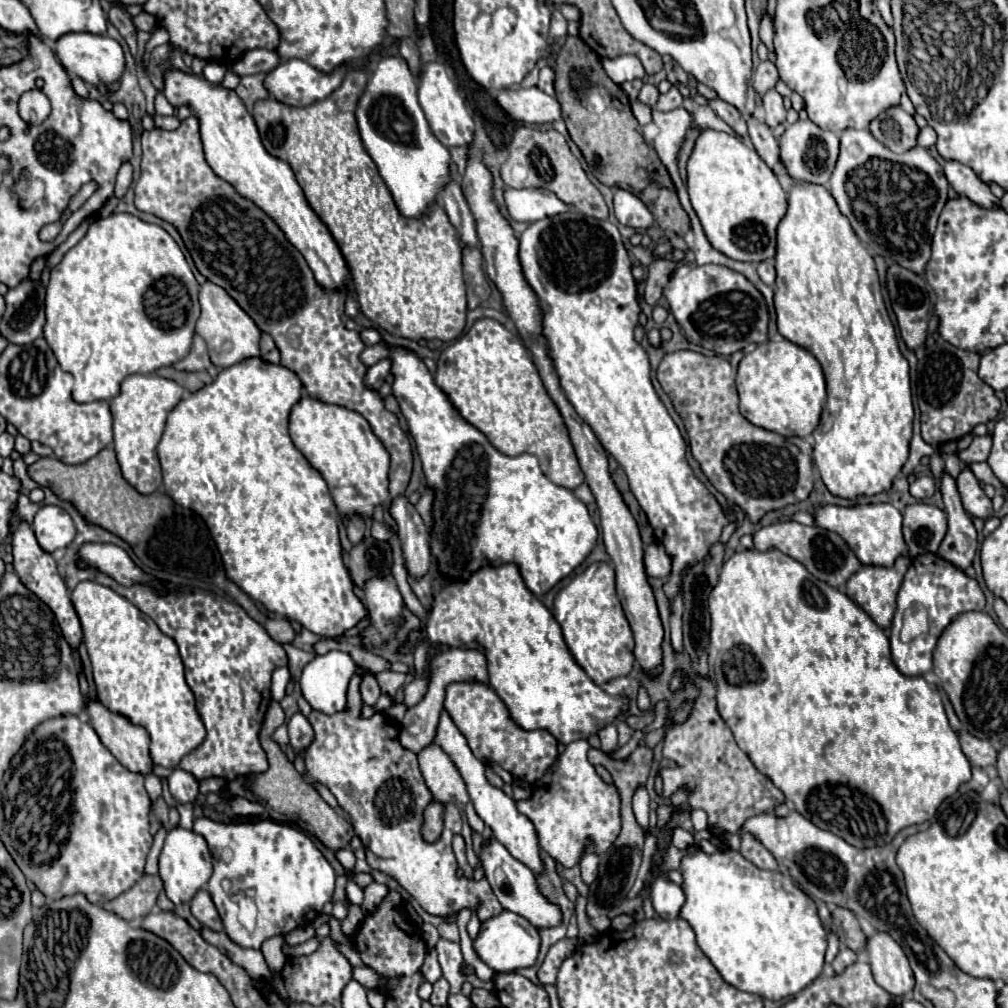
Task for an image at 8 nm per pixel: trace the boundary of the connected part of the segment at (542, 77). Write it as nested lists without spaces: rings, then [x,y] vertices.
[[[543,66],[543,68],[541,68],[541,74],[539,74],[539,84],[537,84],[537,88],[541,88],[541,90],[543,90],[545,94],[549,94],[549,96],[555,96],[553,80],[555,80],[555,72],[553,72],[553,68]]]

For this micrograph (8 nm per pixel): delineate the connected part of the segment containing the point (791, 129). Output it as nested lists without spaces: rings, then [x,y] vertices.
[[[797,120],[795,124],[787,126],[785,134],[781,136],[781,160],[795,182],[813,182],[825,186],[833,174],[833,166],[839,154],[839,136],[827,130],[821,130],[811,120]]]

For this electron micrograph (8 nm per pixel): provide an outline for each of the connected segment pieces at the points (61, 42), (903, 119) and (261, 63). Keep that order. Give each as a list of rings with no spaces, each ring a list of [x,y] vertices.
[[[69,32],[55,42],[55,56],[69,74],[83,78],[91,86],[103,86],[103,84],[117,82],[125,70],[123,48],[119,46],[119,42],[107,36],[99,36],[99,34]]]
[[[891,108],[879,114],[869,126],[873,138],[877,138],[883,146],[893,150],[895,154],[903,154],[917,146],[919,126],[915,124],[913,116],[903,112],[901,108]]]
[[[257,48],[257,50],[251,50],[251,52],[245,52],[235,64],[233,64],[233,70],[239,74],[239,76],[247,76],[247,74],[257,74],[257,72],[271,72],[275,66],[281,64],[281,56],[277,52],[271,52],[271,50],[263,50],[263,48]]]

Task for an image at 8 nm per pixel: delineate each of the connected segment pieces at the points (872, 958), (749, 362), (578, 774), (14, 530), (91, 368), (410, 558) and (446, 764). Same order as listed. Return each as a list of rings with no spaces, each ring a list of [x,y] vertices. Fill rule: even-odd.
[[[879,932],[877,936],[869,938],[867,952],[873,978],[883,990],[897,998],[903,998],[913,992],[915,982],[909,960],[901,946],[889,934]]]
[[[789,340],[765,342],[745,354],[739,362],[737,390],[741,414],[751,424],[781,436],[809,436],[817,428],[825,404],[825,378],[821,364],[813,354]]]
[[[587,740],[571,742],[559,756],[559,762],[533,784],[533,796],[517,802],[519,812],[533,822],[541,850],[565,868],[581,862],[581,854],[585,854],[589,842],[593,842],[597,854],[603,854],[621,832],[621,796],[613,790],[613,784],[603,782],[597,774],[595,766],[587,760],[587,750]]]
[[[15,510],[13,516],[11,516],[11,544],[13,544],[13,566],[15,566],[15,572],[17,576],[21,578],[21,582],[37,596],[41,598],[53,612],[55,612],[55,618],[63,630],[63,636],[65,640],[75,648],[79,642],[81,642],[81,628],[79,628],[79,618],[77,618],[77,612],[71,604],[71,598],[69,598],[69,592],[65,588],[65,582],[61,580],[61,576],[57,574],[57,562],[51,554],[47,554],[45,550],[41,550],[35,534],[33,534],[33,528],[29,522],[25,522],[19,512]]]
[[[111,214],[107,218],[97,218],[89,226],[87,234],[79,240],[79,244],[73,246],[63,256],[63,260],[51,270],[51,278],[49,278],[49,284],[47,284],[47,296],[45,296],[45,316],[47,316],[47,322],[43,326],[43,334],[45,334],[47,344],[55,352],[55,358],[59,360],[61,368],[75,378],[73,400],[79,402],[79,404],[87,404],[87,402],[95,402],[95,400],[111,400],[111,398],[115,398],[119,394],[119,384],[127,376],[131,376],[131,374],[151,374],[157,368],[171,366],[177,360],[181,360],[189,352],[189,348],[191,348],[191,340],[193,340],[193,332],[195,332],[195,322],[199,318],[197,294],[199,294],[199,282],[195,280],[195,276],[193,276],[193,272],[191,272],[191,268],[189,268],[181,248],[177,246],[177,242],[171,238],[171,234],[167,230],[163,230],[157,224],[143,222],[137,216],[133,216],[133,214]]]
[[[399,496],[391,502],[391,516],[399,524],[397,536],[399,536],[399,542],[401,542],[405,568],[415,580],[419,580],[431,568],[427,528],[423,526],[421,516],[417,514],[413,504],[409,504],[409,500],[405,496]]]
[[[429,744],[417,756],[419,756],[419,768],[423,772],[423,778],[439,802],[443,804],[469,802],[469,794],[467,794],[467,788],[459,770],[437,744]]]

